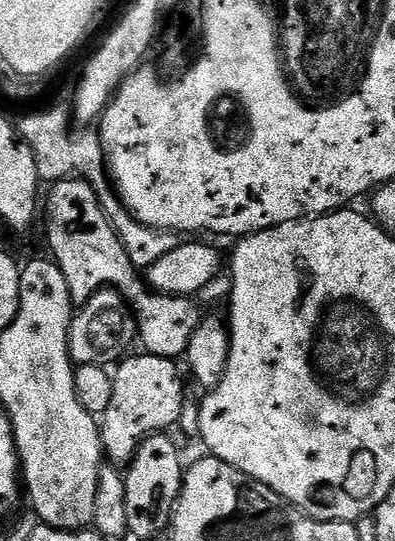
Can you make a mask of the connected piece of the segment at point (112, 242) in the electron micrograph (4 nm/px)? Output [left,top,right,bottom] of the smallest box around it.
[45,180,201,357]

